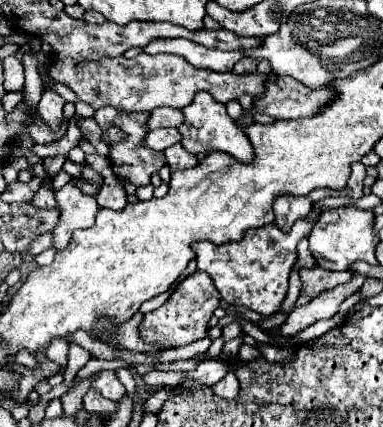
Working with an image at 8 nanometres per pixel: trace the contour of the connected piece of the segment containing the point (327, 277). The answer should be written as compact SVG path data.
M319 266L311 269L303 268L299 271L299 275L302 281L302 291L294 308L308 304L325 290L349 282L353 278L349 271L327 271Z

